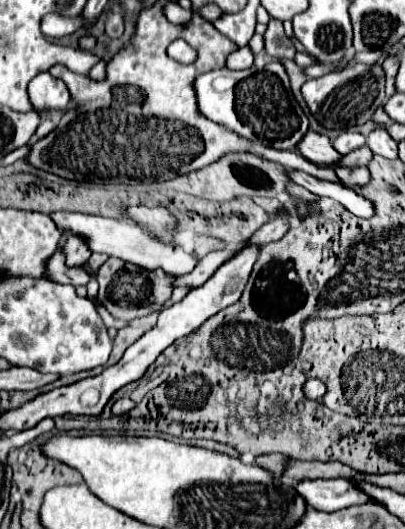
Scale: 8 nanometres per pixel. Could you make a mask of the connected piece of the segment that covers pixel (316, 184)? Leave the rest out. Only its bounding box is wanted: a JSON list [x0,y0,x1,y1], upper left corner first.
[290,171,376,217]

